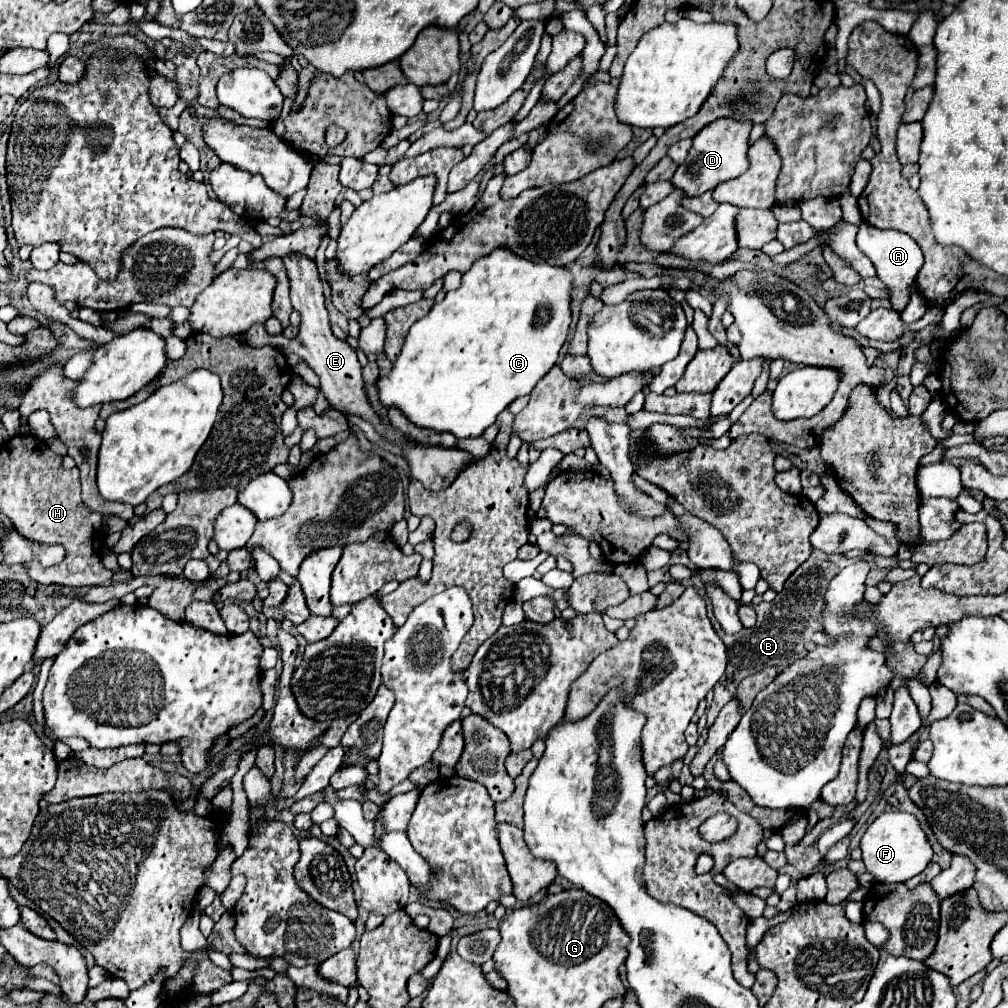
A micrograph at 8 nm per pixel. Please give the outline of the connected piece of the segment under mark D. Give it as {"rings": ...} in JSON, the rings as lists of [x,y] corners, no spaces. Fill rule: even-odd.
{"rings":[[[721,117],[713,123],[705,125],[695,137],[693,147],[683,165],[675,171],[671,183],[677,189],[683,189],[689,197],[697,197],[709,189],[715,189],[719,183],[739,177],[749,167],[749,133],[753,129],[753,121],[739,121],[733,117]]]}

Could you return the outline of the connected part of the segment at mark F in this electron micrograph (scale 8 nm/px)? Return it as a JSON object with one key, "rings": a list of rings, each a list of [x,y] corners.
{"rings":[[[895,811],[895,813],[883,813],[879,815],[865,831],[861,839],[863,849],[863,861],[867,871],[883,883],[899,883],[907,881],[915,875],[919,875],[933,859],[931,843],[927,841],[925,831],[921,829],[919,821],[911,813]]]}

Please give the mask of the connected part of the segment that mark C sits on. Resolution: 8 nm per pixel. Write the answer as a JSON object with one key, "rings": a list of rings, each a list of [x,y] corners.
{"rings":[[[495,247],[489,255],[479,257],[467,273],[463,273],[463,283],[457,291],[451,291],[445,295],[441,303],[435,303],[431,311],[413,323],[409,335],[405,337],[405,345],[401,349],[401,355],[397,357],[389,377],[379,379],[379,397],[385,407],[399,407],[413,423],[419,427],[431,427],[435,431],[451,431],[455,437],[479,437],[487,427],[491,427],[497,419],[497,415],[517,397],[529,395],[537,381],[555,365],[559,351],[563,343],[567,341],[569,335],[569,325],[571,325],[571,293],[573,293],[573,273],[567,267],[561,265],[549,265],[545,261],[531,261],[521,255],[515,255],[507,247]]]}

